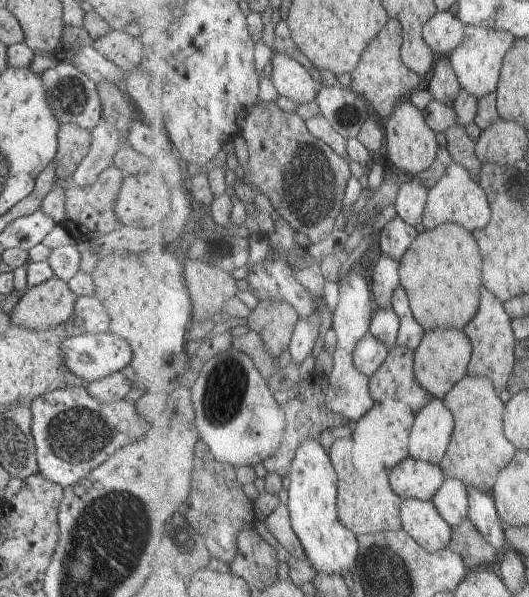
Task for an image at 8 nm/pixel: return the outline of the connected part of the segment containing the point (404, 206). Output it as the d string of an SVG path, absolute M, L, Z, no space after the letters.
M411 175L395 201L398 215L412 226L424 224L431 193L432 189L425 185L420 175Z

